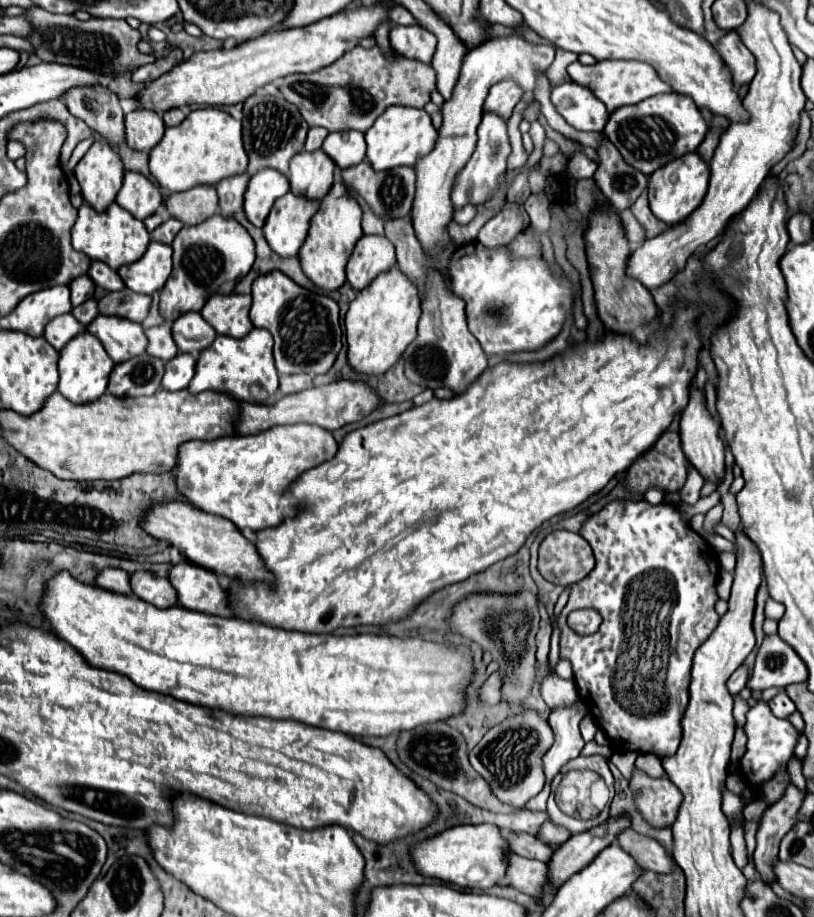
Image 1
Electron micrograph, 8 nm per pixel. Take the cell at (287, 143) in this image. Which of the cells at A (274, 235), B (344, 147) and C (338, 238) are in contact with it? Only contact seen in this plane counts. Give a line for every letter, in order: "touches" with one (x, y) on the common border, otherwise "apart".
A: apart
B: apart
C: apart

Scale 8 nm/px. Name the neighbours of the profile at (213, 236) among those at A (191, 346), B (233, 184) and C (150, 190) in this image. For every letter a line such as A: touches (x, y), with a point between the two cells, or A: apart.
A: touches (183, 314)
B: touches (224, 216)
C: apart

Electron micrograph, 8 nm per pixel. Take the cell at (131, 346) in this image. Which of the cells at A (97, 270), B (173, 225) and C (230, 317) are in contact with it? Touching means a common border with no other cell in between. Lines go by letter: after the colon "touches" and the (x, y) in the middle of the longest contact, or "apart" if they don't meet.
A: apart
B: apart
C: apart

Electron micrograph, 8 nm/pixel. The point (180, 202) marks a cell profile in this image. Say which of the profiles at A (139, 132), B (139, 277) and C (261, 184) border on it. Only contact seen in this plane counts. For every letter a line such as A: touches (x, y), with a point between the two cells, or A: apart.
A: apart
B: apart
C: apart

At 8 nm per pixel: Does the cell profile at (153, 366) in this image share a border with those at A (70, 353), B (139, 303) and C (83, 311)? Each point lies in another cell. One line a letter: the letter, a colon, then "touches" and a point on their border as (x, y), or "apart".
A: touches (109, 377)
B: apart
C: apart

